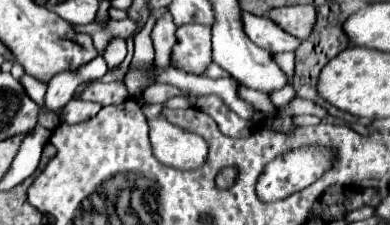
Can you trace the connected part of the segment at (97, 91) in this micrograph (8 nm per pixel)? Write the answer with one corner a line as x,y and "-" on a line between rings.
94,82
80,94
80,100
90,100
90,102
110,106
110,104
124,102
128,96
130,96
130,92
126,90
124,82
112,82
112,84

